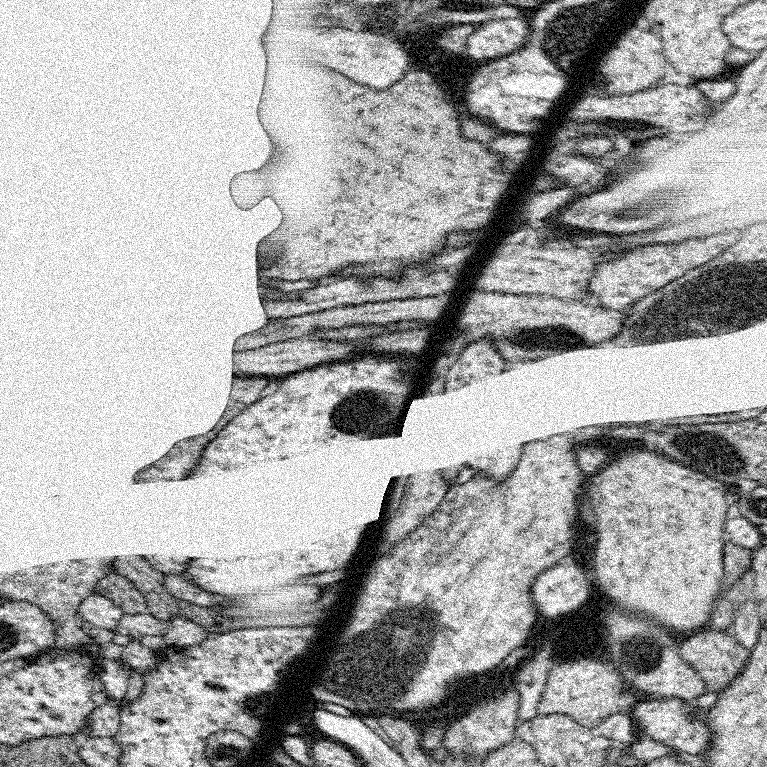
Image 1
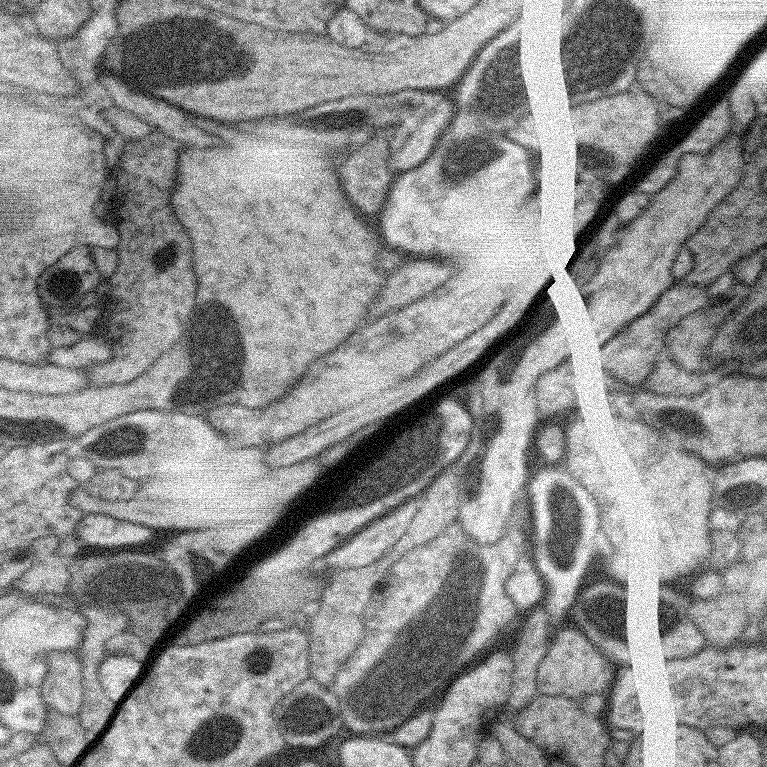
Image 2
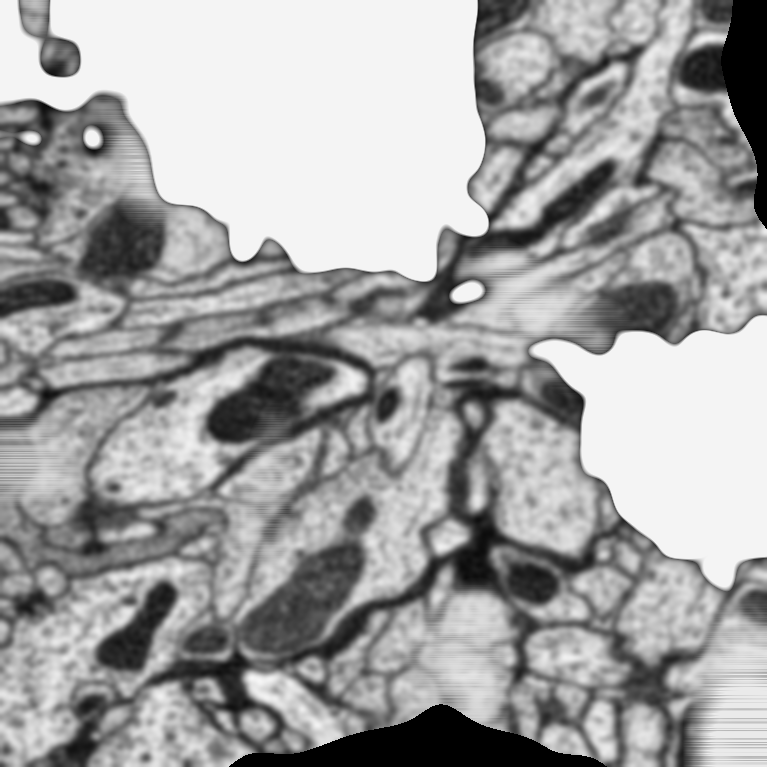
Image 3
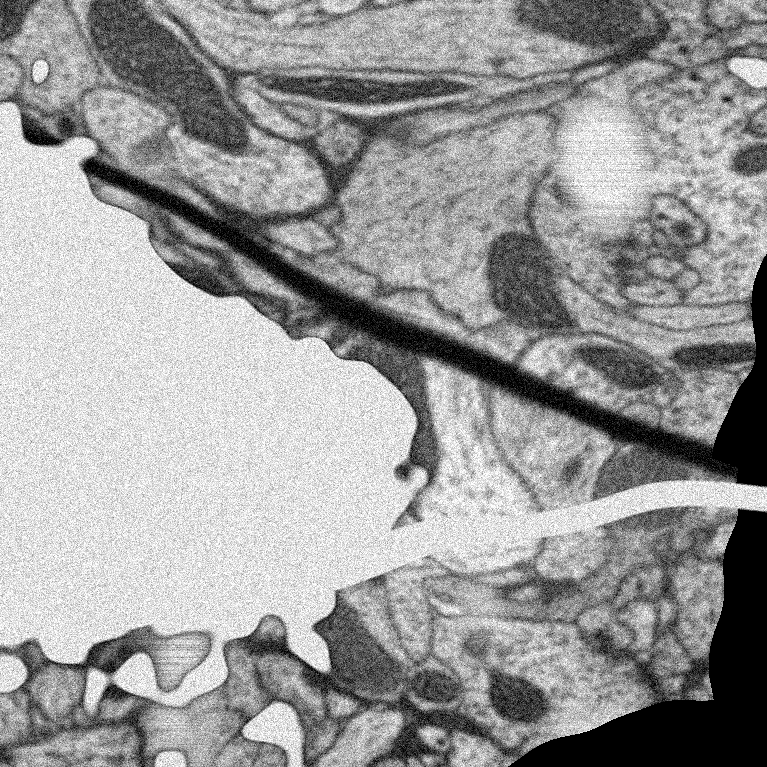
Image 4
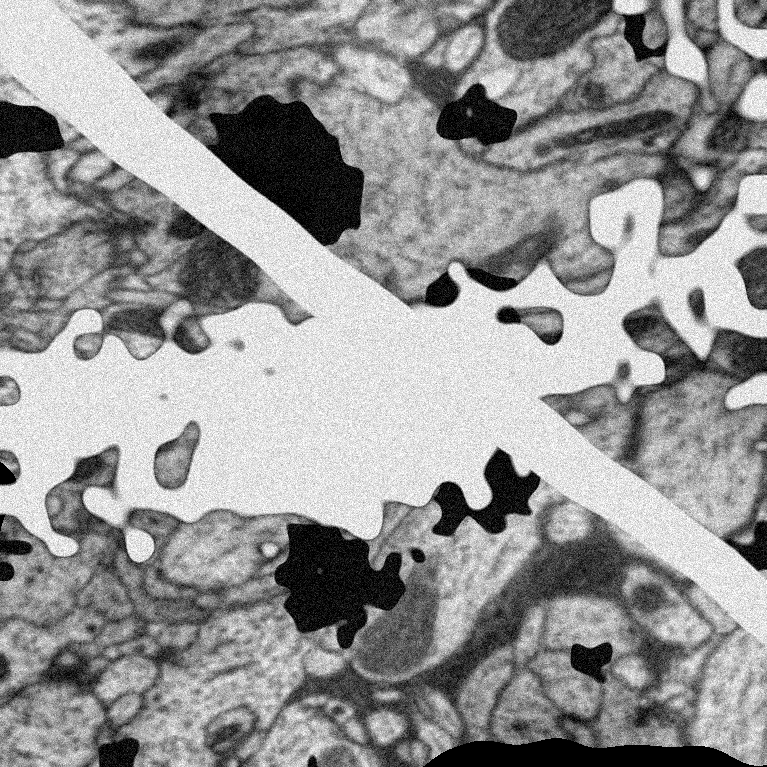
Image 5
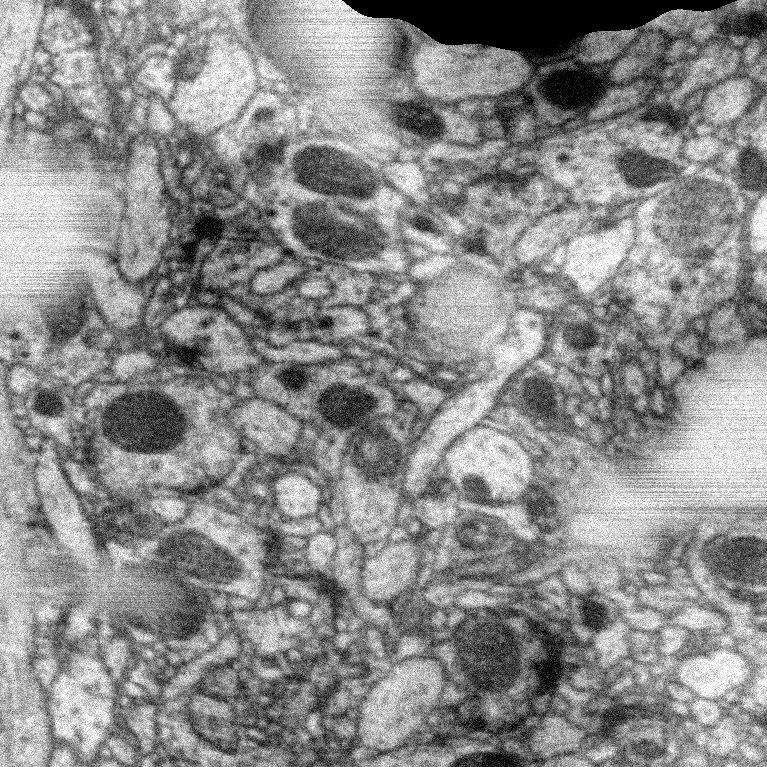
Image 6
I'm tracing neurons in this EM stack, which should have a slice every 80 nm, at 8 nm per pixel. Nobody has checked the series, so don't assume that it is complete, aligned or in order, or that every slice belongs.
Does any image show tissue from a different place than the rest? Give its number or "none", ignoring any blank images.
6

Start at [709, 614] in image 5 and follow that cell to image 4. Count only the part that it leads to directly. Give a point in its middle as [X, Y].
[56, 693]

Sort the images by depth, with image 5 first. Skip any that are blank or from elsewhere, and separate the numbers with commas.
5, 1, 3, 4, 2

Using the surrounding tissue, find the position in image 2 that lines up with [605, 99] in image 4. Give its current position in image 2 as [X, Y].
[147, 142]

